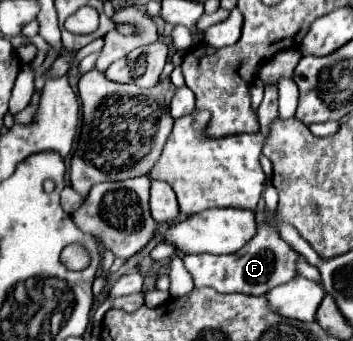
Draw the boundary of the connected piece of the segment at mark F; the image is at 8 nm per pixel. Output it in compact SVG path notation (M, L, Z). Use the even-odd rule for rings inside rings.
M256 212L256 216L262 216L262 220L258 220L258 232L254 234L254 238L238 252L228 254L228 256L214 256L214 254L186 254L184 266L186 270L192 274L194 284L200 286L210 286L216 292L228 294L228 292L242 292L242 294L256 294L256 296L264 296L266 292L270 292L272 288L286 284L290 280L294 280L298 276L296 270L296 262L300 258L300 254L286 244L280 234L266 222L264 212Z

